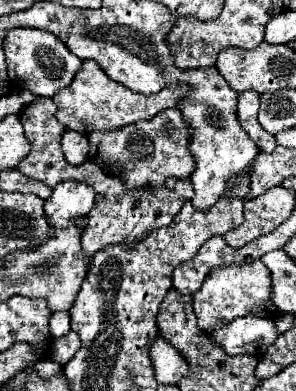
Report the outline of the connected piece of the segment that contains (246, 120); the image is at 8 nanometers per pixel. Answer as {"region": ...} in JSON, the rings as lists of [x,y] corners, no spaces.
{"region":[[[242,92],[238,98],[238,122],[248,134],[268,134],[258,124],[258,104],[260,94],[256,92]]]}

